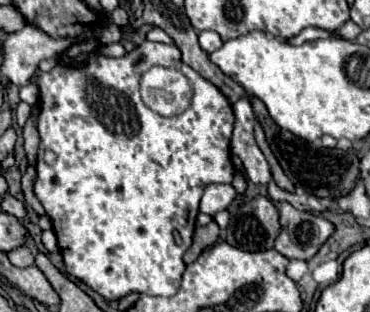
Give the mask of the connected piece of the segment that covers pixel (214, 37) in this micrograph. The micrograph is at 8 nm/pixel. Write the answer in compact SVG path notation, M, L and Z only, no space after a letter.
M201 32L199 34L199 44L207 54L211 54L221 48L224 42L219 38L219 34L215 34L215 32Z

